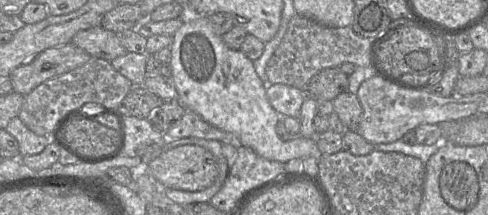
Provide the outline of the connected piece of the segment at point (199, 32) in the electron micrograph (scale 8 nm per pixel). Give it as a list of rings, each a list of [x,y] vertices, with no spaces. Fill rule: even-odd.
[[[190,16],[190,17],[179,17],[184,20],[183,25],[174,33],[172,36],[172,44],[170,46],[171,50],[171,71],[172,71],[172,80],[174,81],[174,85],[176,88],[176,91],[178,93],[178,100],[183,105],[183,107],[187,110],[191,110],[195,112],[197,115],[199,115],[204,121],[207,123],[213,125],[214,127],[229,133],[233,138],[237,140],[237,142],[245,147],[248,147],[255,151],[258,155],[261,157],[272,160],[272,161],[278,161],[281,163],[287,163],[288,161],[292,159],[305,159],[308,157],[318,157],[320,155],[318,145],[316,142],[316,138],[305,138],[305,137],[296,137],[295,139],[291,141],[283,141],[276,133],[276,125],[280,121],[281,116],[273,109],[271,106],[267,94],[266,94],[266,88],[267,88],[267,82],[263,81],[259,78],[259,76],[255,72],[253,61],[251,61],[249,58],[247,58],[241,50],[233,50],[230,49],[223,41],[222,36],[218,35],[211,22],[209,16]]]

